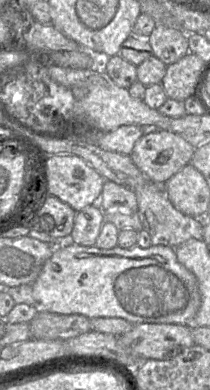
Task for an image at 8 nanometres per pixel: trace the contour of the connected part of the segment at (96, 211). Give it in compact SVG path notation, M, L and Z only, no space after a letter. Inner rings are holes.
M98 204L87 206L78 211L71 232L73 242L83 246L95 246L104 222L103 211Z

